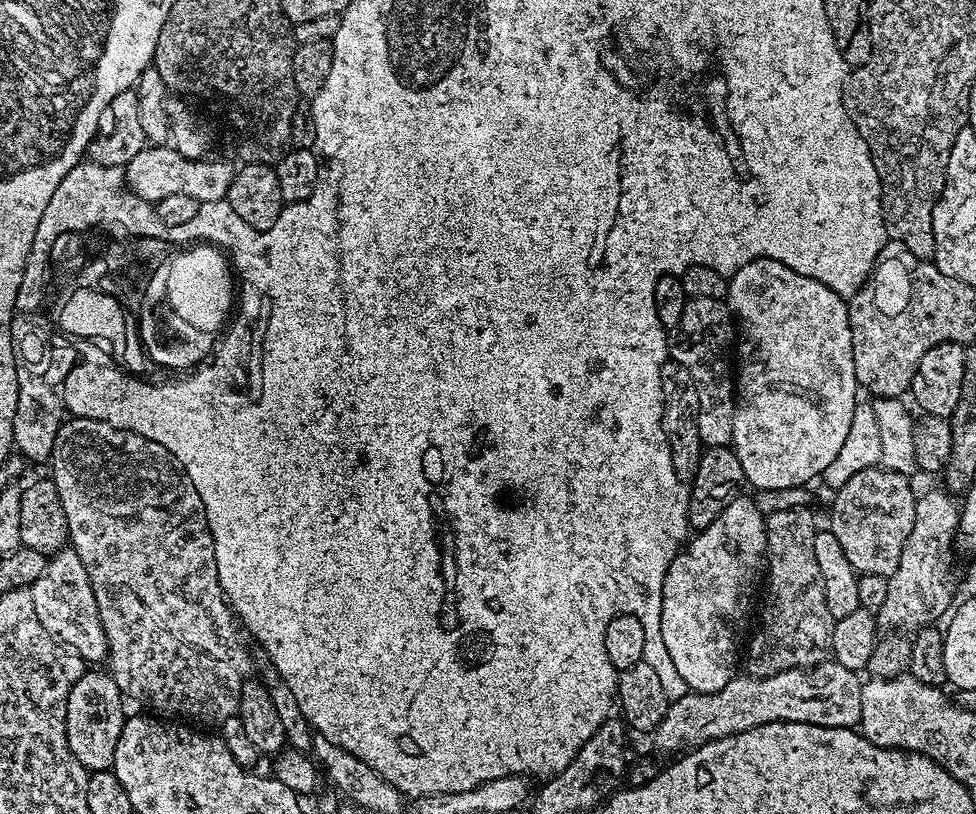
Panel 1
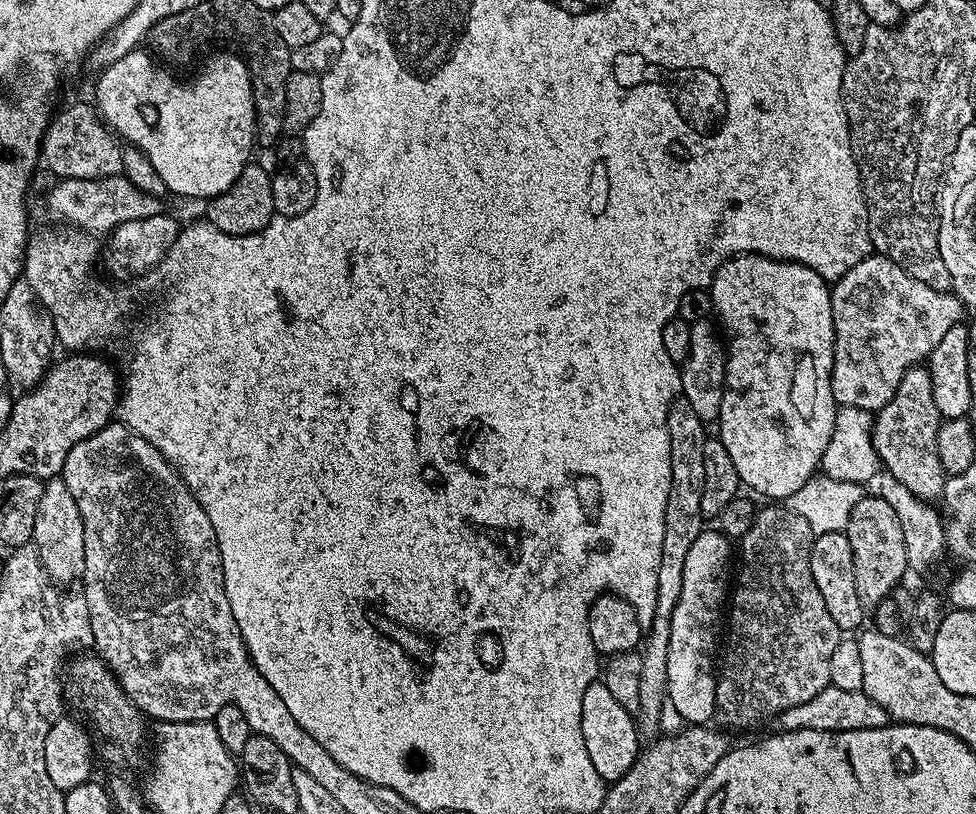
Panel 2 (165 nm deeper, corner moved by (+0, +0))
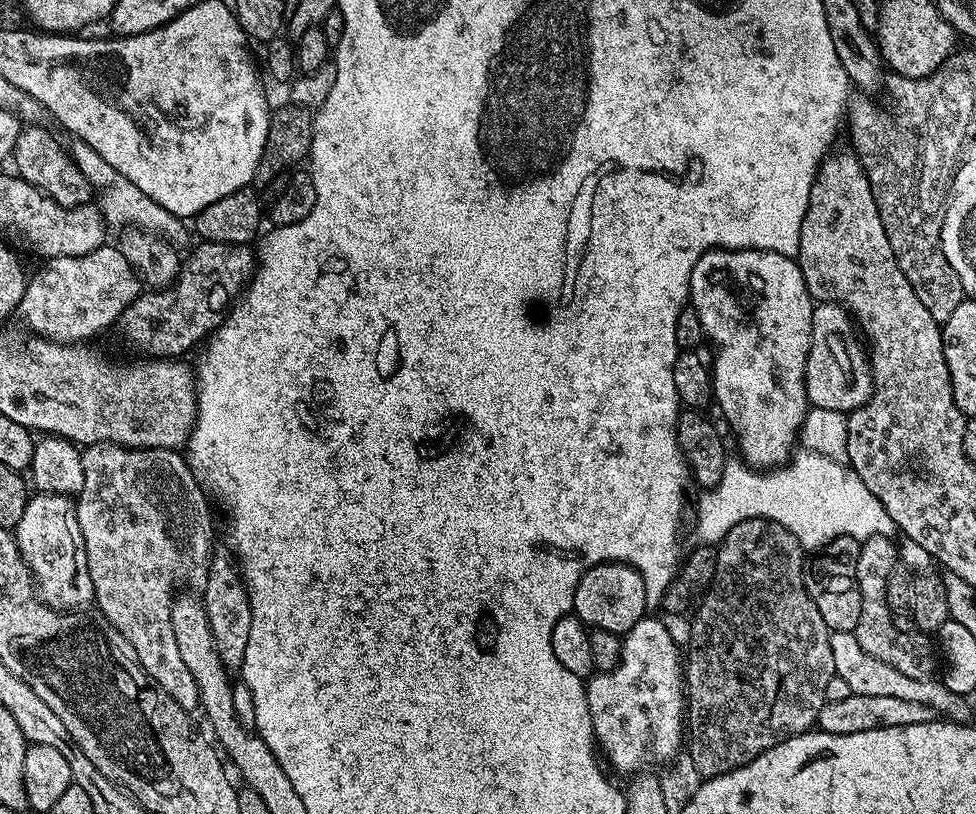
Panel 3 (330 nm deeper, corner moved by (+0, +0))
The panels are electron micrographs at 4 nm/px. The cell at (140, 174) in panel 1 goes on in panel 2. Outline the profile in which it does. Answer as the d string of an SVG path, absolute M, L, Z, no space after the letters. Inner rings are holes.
M123 174L107 176L101 180L65 180L61 179L48 192L48 216L52 220L61 220L61 225L71 226L81 232L93 234L111 234L124 222L150 218L162 212L161 197L144 193L134 186Z

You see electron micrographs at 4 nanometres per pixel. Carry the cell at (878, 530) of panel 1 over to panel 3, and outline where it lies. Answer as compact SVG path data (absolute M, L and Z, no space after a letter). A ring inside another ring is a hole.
M874 536L861 543L858 566L856 567L856 581L858 582L858 594L862 598L862 614L858 614L858 626L855 634L858 638L858 646L862 646L862 650L866 650L866 654L870 654L870 658L878 658L878 662L886 662L886 666L894 666L894 670L899 670L901 674L906 674L909 678L926 680L935 673L932 671L936 668L936 656L938 660L938 652L934 647L933 637L928 634L917 634L916 632L902 634L902 630L898 630L898 626L894 626L892 621L893 608L888 602L886 588L887 578L890 577L890 572L897 563L898 544L895 539Z

